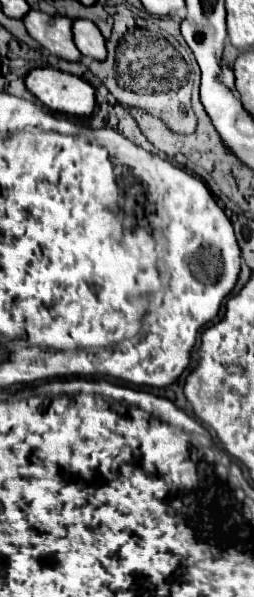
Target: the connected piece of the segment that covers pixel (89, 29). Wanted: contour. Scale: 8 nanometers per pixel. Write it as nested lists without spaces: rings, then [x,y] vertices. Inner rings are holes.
[[[73,20],[73,42],[77,50],[91,60],[105,60],[105,38],[91,20]]]

